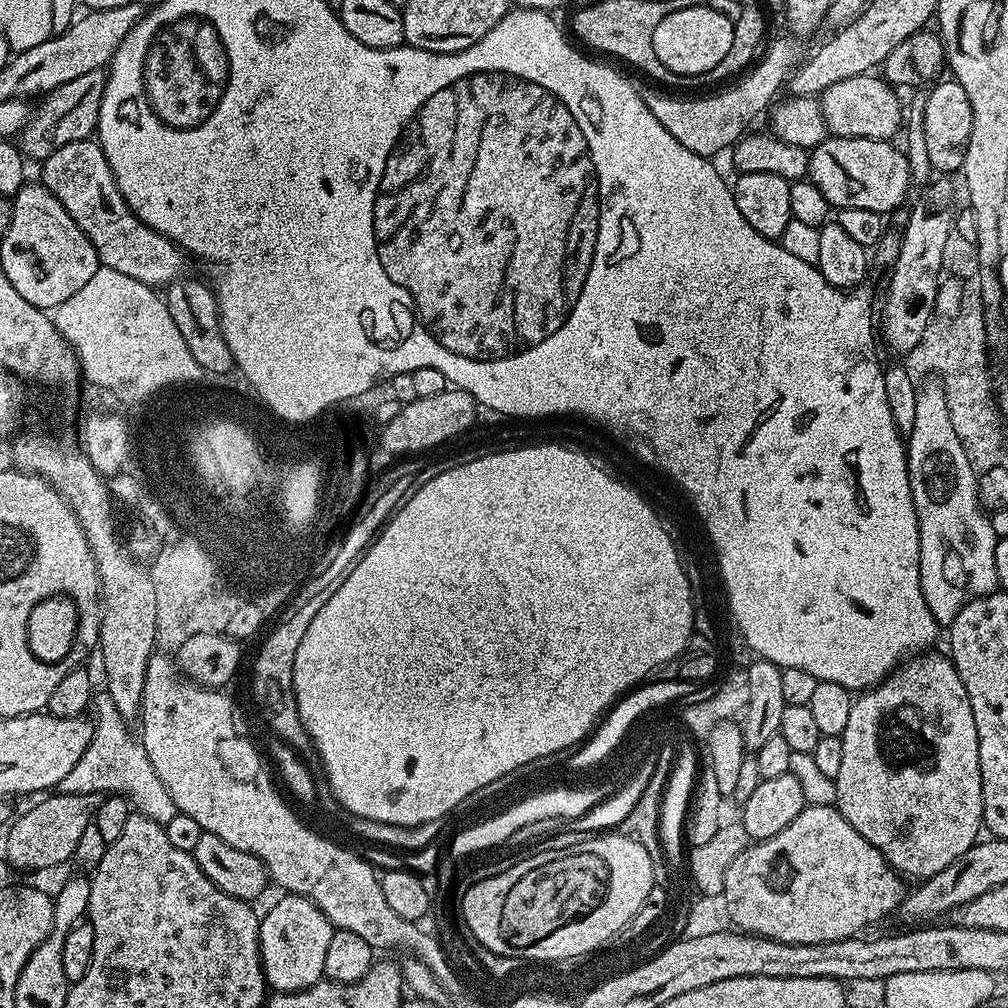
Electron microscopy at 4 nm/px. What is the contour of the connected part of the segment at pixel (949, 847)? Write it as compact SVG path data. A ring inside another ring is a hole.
M936 650L917 655L912 659L901 663L896 671L880 681L875 688L861 691L853 699L846 730L839 737L842 742L842 766L838 769L835 779L836 803L834 806L842 814L842 818L846 818L846 822L850 822L850 826L854 826L854 830L858 830L862 838L866 838L866 842L873 844L897 872L908 878L911 876L927 878L938 874L938 870L946 870L946 866L950 866L954 858L966 854L966 850L970 850L972 845L977 843L984 822L984 799L982 798L982 770L978 762L978 730L974 726L974 710L970 710L970 698L966 694L966 686L962 686L962 678L958 674L956 665L947 655L939 656Z

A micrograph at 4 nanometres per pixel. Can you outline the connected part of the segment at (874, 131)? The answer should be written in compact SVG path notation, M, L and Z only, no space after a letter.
M876 74L834 82L834 86L825 90L826 100L819 100L829 133L846 138L892 140L900 128L900 100L896 97L896 92L893 85Z

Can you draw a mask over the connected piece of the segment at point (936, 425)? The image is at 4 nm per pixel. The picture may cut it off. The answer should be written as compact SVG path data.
M939 387L929 392L917 391L918 414L914 418L914 426L906 440L908 450L908 473L910 474L910 494L914 498L914 510L918 514L918 538L920 539L920 581L922 596L930 606L930 614L934 614L936 623L950 626L962 610L972 600L980 596L989 596L997 591L994 574L994 546L998 537L994 534L994 526L988 521L989 513L980 507L978 491L978 474L970 466L970 458L966 458L966 450L962 442L958 442L958 433L954 431L954 422L950 422L950 410L946 398Z

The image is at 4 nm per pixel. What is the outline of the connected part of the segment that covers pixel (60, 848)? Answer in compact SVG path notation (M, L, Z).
M54 792L30 807L24 814L16 817L7 827L8 836L6 838L6 856L18 868L26 870L44 870L64 863L69 857L72 858L79 846L82 834L86 827L95 821L99 806L104 803L107 794L102 792L92 792L90 794L64 794Z

